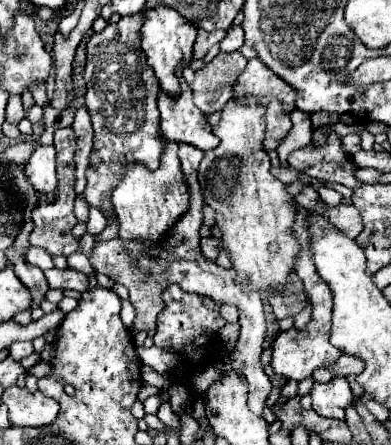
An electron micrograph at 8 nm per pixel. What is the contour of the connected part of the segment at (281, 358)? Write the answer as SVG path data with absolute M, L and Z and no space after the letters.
M300 208L296 212L296 218L294 218L294 224L292 224L292 232L294 232L294 238L298 240L300 244L300 252L296 256L296 262L294 262L294 268L296 268L296 274L298 278L304 282L304 290L306 294L310 296L312 300L312 320L306 324L304 330L298 330L298 328L290 328L286 332L280 332L280 336L276 338L274 342L274 356L272 356L272 368L276 374L282 374L290 380L304 380L304 378L310 378L314 368L318 366L326 366L326 364L332 364L336 362L336 358L342 354L338 348L334 348L330 344L330 320L332 320L332 290L330 286L320 278L320 274L316 272L316 266L314 266L314 260L312 260L312 250L310 250L310 234L308 234L308 210Z

